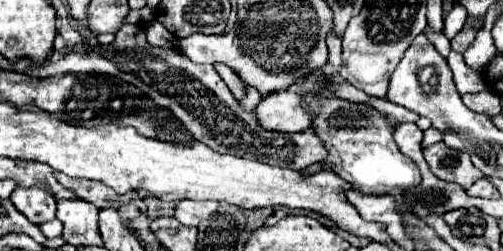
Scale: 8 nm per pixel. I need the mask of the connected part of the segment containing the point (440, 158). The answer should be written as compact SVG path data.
M437 142L429 148L423 150L423 156L431 168L431 172L445 180L445 182L455 182L461 188L469 188L475 180L483 178L483 172L477 170L471 160L469 154L465 152L457 152L447 148L443 142Z

